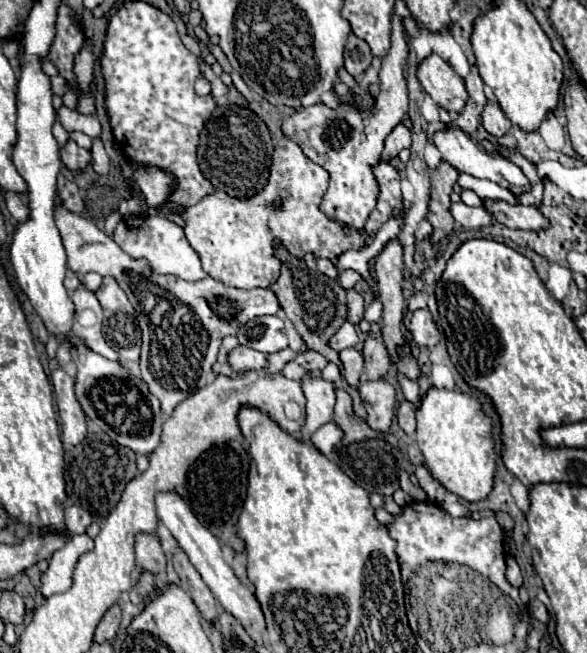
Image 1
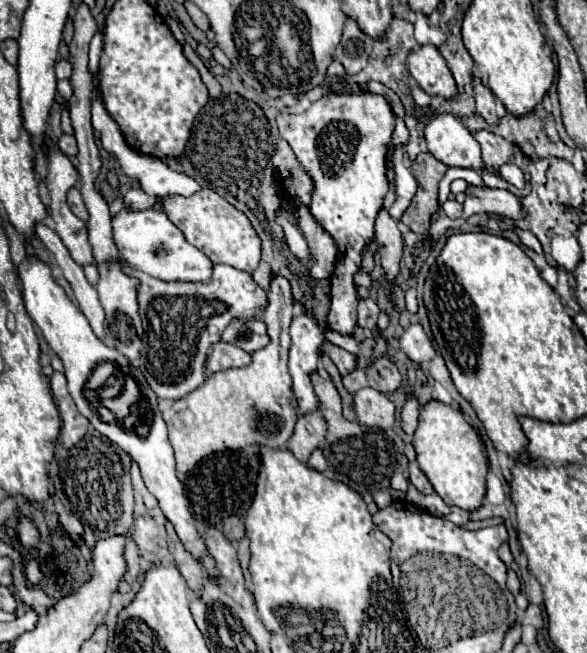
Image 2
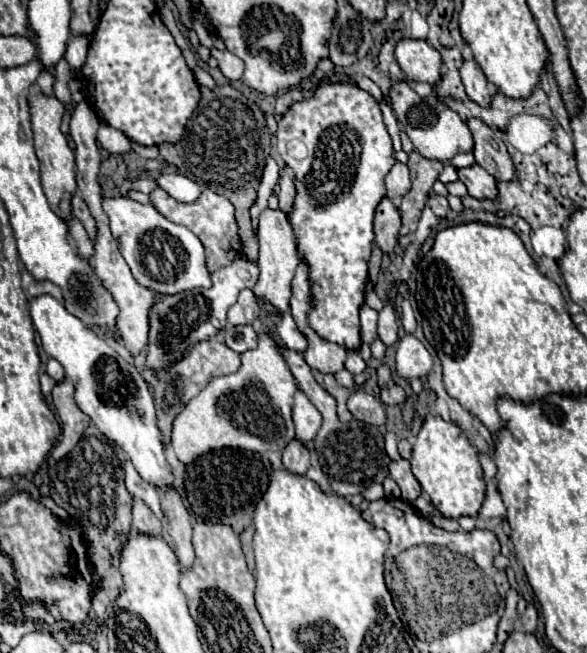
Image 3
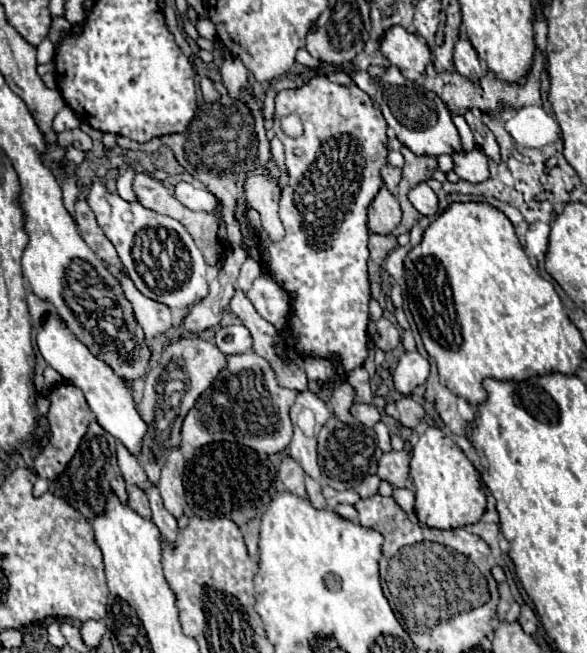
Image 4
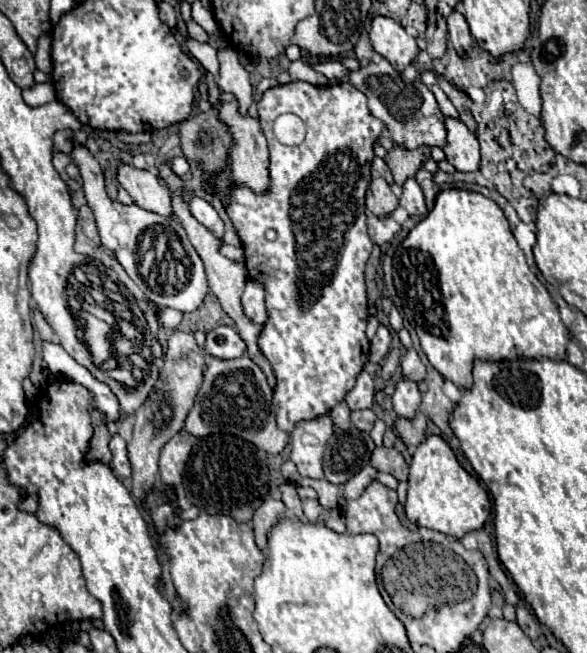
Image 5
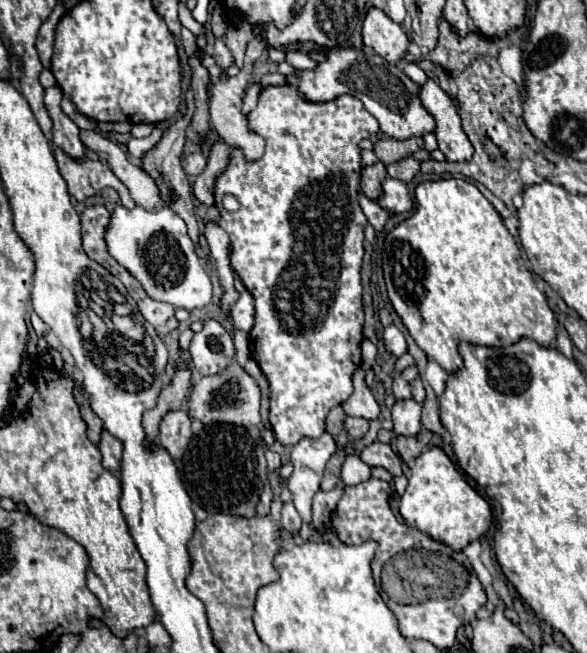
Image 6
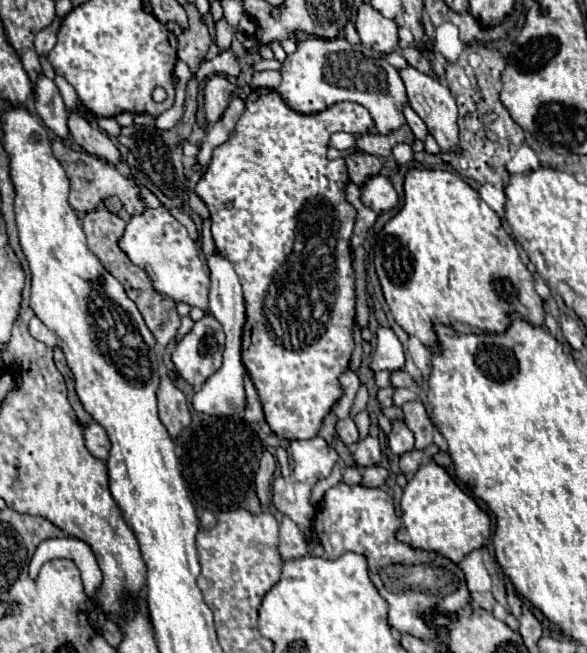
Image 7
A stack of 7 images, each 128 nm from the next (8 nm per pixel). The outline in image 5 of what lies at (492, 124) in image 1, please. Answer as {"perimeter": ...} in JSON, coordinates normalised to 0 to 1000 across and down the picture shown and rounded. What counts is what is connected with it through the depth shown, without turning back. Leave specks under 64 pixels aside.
{"perimeter":[[[770,15],[770,21],[763,25],[763,52],[777,80],[797,80],[797,74],[804,74],[804,52],[797,34],[780,15]]]}

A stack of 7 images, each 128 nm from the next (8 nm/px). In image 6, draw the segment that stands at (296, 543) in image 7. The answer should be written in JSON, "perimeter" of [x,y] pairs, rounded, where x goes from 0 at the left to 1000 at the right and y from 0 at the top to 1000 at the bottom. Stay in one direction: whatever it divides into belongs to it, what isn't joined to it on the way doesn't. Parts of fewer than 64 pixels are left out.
{"perimeter":[[[497,769],[484,772],[484,778],[480,778],[480,809],[484,809],[487,815],[494,815],[501,824],[508,824],[511,806],[514,806],[514,796],[511,796],[504,778],[497,775]]]}

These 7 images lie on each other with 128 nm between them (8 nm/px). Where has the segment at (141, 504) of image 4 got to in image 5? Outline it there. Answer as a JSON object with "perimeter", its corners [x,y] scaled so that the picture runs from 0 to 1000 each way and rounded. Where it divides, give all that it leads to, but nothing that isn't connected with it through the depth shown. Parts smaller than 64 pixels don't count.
{"perimeter":[[[324,508],[293,511],[286,521],[279,564],[273,567],[273,579],[262,588],[252,613],[239,622],[228,637],[228,668],[218,680],[218,701],[225,711],[225,760],[235,766],[269,741],[269,695],[273,686],[313,652],[313,643],[330,619],[334,600],[344,588],[344,567],[351,557],[351,545],[334,527]]]}

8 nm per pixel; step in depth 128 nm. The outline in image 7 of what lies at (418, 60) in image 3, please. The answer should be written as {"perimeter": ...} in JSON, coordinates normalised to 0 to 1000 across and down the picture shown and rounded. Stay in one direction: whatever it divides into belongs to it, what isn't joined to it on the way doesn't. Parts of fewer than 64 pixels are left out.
{"perimeter":[[[617,6],[606,21],[606,46],[620,70],[641,80],[671,80],[678,74],[678,40],[671,31],[651,25],[630,6]]]}

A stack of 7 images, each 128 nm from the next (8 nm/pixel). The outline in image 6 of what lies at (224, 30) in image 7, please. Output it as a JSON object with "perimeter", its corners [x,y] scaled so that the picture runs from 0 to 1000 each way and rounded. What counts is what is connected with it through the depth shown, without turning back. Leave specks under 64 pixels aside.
{"perimeter":[[[368,61],[368,67],[365,67],[365,89],[368,89],[368,95],[371,95],[378,104],[395,101],[395,83],[392,83],[392,77],[385,74],[382,61]]]}

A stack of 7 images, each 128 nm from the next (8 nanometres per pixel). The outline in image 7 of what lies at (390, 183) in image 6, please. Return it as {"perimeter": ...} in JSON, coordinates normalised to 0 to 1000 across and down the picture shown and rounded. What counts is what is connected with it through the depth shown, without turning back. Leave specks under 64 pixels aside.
{"perimeter":[[[651,266],[641,270],[627,270],[624,279],[613,285],[613,306],[620,309],[620,315],[634,319],[637,325],[651,325],[651,322],[664,322],[678,312],[678,297],[668,288],[664,276]]]}

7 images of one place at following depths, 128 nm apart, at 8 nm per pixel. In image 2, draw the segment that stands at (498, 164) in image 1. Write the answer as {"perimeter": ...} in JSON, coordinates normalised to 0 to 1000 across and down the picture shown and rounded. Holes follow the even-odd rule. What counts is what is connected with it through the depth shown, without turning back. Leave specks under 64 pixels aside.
{"perimeter":[[[733,162],[705,165],[705,181],[722,190],[729,233],[760,254],[790,254],[818,263],[818,221],[773,175],[739,175]],[[859,251],[859,257],[852,257],[852,270],[855,270],[862,279],[876,282],[879,288],[889,288],[889,285],[893,285],[893,266],[889,266],[889,260],[886,260],[882,254],[876,254],[876,251]]]}

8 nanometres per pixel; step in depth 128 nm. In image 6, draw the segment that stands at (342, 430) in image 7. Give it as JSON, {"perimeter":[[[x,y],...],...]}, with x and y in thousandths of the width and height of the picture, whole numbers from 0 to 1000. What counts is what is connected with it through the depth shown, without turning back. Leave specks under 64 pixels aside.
{"perimeter":[[[596,637],[596,640],[586,643],[586,658],[589,658],[589,665],[593,665],[596,671],[610,674],[610,671],[617,671],[617,668],[627,662],[627,643]]]}

